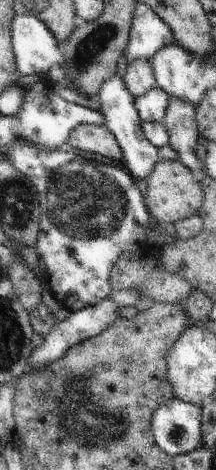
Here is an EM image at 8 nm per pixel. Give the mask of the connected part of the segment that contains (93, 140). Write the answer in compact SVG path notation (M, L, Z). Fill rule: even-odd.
M81 124L73 133L70 133L67 147L102 155L112 161L123 162L123 154L116 139L104 125Z

